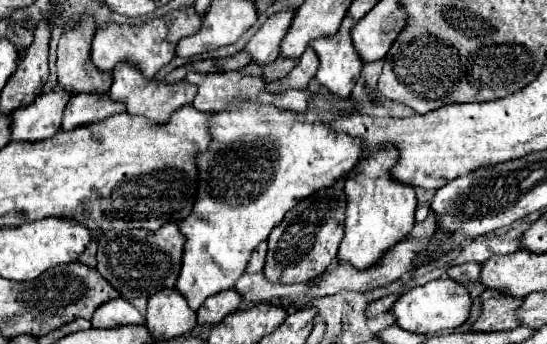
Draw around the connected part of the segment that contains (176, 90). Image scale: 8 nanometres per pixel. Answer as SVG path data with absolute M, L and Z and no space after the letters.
M132 63L116 65L112 75L114 75L114 81L112 81L112 87L110 87L110 97L114 101L126 103L130 115L142 115L142 117L146 117L150 121L156 121L156 123L168 121L168 117L176 109L180 109L184 105L192 105L192 101L196 97L196 85L192 85L188 81L166 83L166 81L160 81L156 77L154 79L146 79L142 75L142 71L136 65L132 65Z

